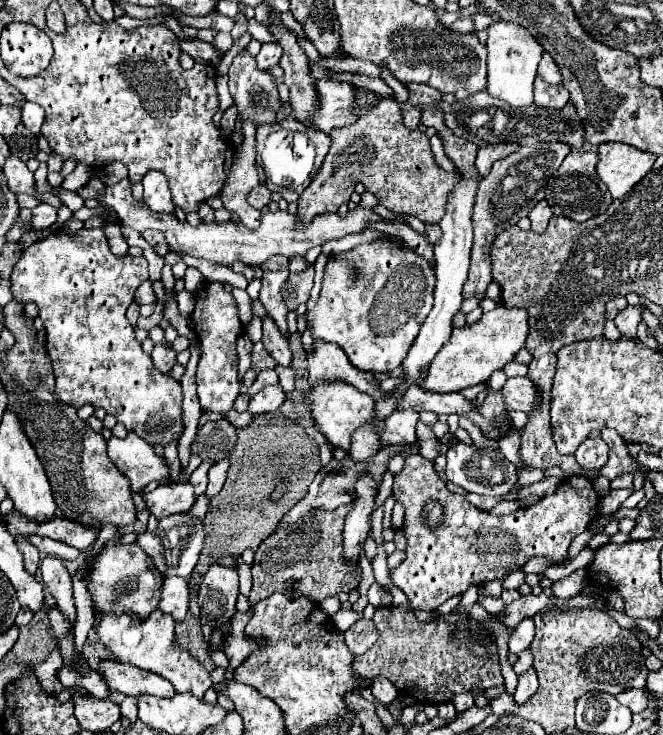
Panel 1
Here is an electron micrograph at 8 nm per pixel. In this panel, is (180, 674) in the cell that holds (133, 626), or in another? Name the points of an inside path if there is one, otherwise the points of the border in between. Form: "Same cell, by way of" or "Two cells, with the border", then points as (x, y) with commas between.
Same cell, by way of (136, 655), (174, 675)

